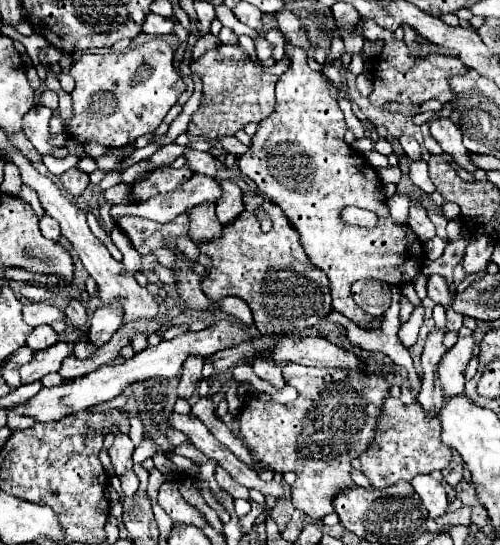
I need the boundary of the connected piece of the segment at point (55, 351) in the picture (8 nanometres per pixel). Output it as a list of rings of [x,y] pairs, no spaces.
[[[59,341],[43,351],[37,351],[33,355],[33,359],[19,369],[21,383],[33,383],[33,381],[39,381],[41,377],[45,377],[47,373],[59,371],[63,359],[73,355],[73,349],[75,349],[75,343]]]

